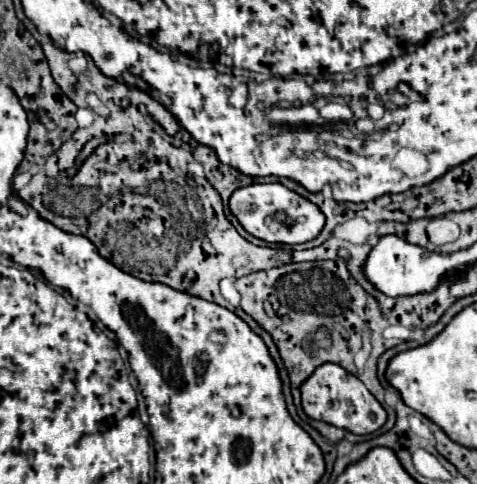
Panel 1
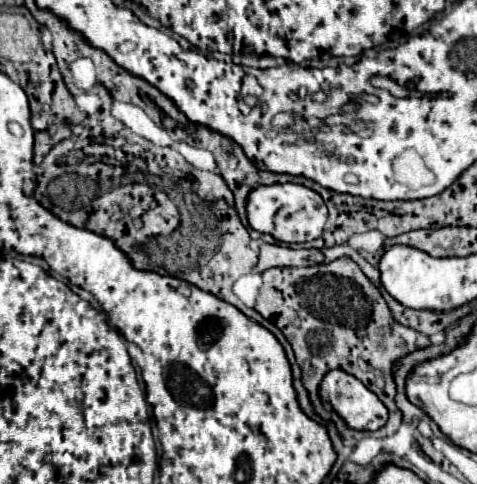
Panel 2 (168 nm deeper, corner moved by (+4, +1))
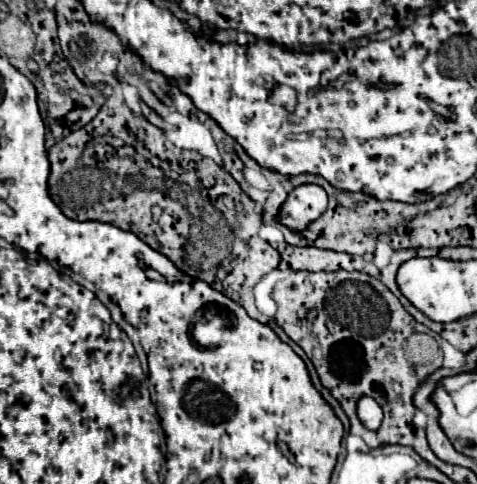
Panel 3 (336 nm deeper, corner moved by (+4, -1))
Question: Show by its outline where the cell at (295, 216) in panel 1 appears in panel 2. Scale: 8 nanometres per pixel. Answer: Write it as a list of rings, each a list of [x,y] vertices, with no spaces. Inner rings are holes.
[[[270,184],[270,186],[258,186],[254,190],[248,192],[246,198],[246,216],[248,222],[254,230],[262,232],[262,234],[270,234],[274,240],[280,242],[310,242],[316,240],[324,226],[326,226],[326,218],[328,218],[328,210],[324,200],[310,188],[302,186],[302,184]]]

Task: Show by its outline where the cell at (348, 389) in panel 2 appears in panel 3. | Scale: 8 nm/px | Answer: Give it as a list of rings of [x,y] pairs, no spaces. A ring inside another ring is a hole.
[[[368,396],[360,398],[360,402],[358,402],[358,416],[360,416],[360,420],[364,422],[366,428],[376,430],[380,426],[380,422],[382,422],[382,408],[378,406],[376,400],[372,400]]]

